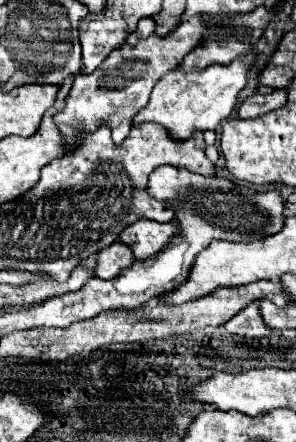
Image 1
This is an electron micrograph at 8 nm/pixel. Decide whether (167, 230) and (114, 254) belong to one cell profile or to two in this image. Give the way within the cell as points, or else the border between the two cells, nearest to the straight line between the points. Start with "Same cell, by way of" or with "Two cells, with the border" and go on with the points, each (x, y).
Two cells, with the border (116, 240), (120, 244), (127, 245), (127, 247), (131, 249), (132, 256), (135, 256), (136, 260)

